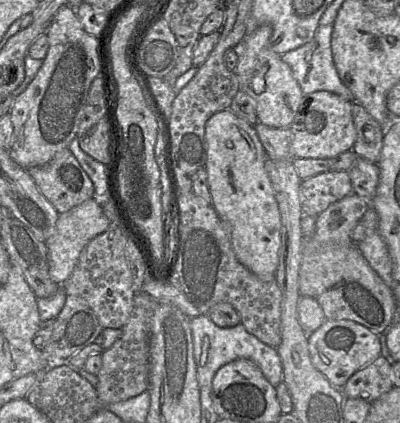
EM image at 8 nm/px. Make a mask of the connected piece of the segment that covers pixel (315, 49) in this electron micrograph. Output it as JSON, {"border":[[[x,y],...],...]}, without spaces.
{"border":[[[332,24],[319,25],[313,38],[309,42],[282,54],[281,59],[290,66],[293,77],[298,82],[303,94],[324,90],[333,92],[345,100],[352,102],[355,101],[355,97],[351,90],[340,79],[333,62],[331,50],[332,32]]]}

